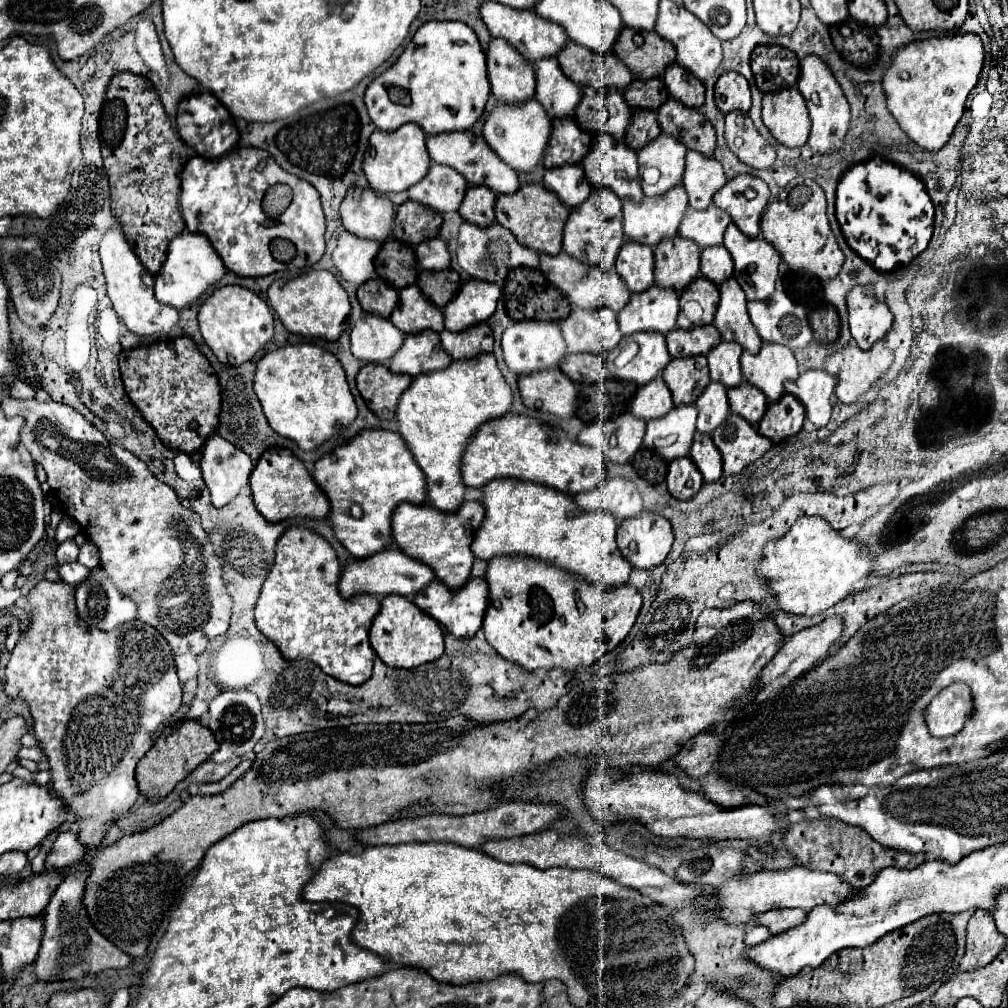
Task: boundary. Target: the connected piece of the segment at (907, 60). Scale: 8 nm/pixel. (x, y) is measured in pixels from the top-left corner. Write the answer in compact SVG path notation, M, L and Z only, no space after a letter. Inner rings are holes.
M954 31L928 39L908 41L894 51L892 65L884 71L882 87L888 111L894 115L902 131L908 133L926 151L938 151L952 135L964 113L964 101L984 65L982 41L976 33Z

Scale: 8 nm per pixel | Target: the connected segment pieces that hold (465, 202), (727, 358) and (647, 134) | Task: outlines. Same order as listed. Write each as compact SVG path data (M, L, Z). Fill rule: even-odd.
M472 185L466 189L458 213L464 221L488 227L494 223L494 203L496 195L486 185Z
M720 341L712 351L708 351L710 377L726 387L736 387L742 383L740 369L742 345L736 341Z
M636 109L632 115L632 121L630 121L630 127L626 129L624 143L634 149L640 149L648 141L652 141L658 133L662 133L662 129L656 121L656 113L646 111L646 109Z

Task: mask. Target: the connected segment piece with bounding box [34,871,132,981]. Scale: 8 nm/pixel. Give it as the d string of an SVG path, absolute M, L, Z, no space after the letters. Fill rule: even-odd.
M88 871L70 873L64 879L64 883L56 889L50 905L46 907L42 945L34 961L36 965L34 973L36 979L40 981L78 981L86 975L100 973L106 969L128 967L132 961L126 953L122 953L120 949L116 949L116 945L112 945L106 937L102 937L88 921L88 915L84 913L84 905L82 905L86 877Z

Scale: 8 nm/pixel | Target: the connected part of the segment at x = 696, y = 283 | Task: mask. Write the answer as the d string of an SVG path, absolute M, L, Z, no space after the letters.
M698 275L694 277L694 281L682 289L680 293L680 301L686 303L690 299L696 299L702 309L704 309L704 315L702 315L702 321L698 325L708 325L714 321L714 313L716 313L716 301L718 301L718 287L708 281L704 275Z

